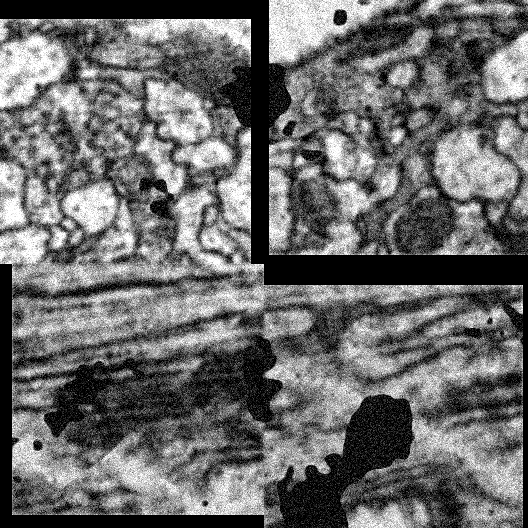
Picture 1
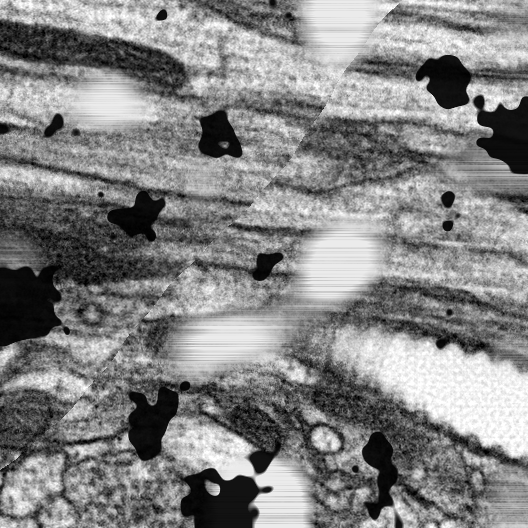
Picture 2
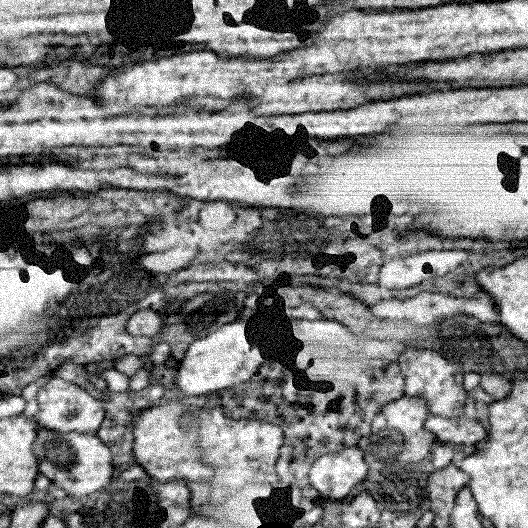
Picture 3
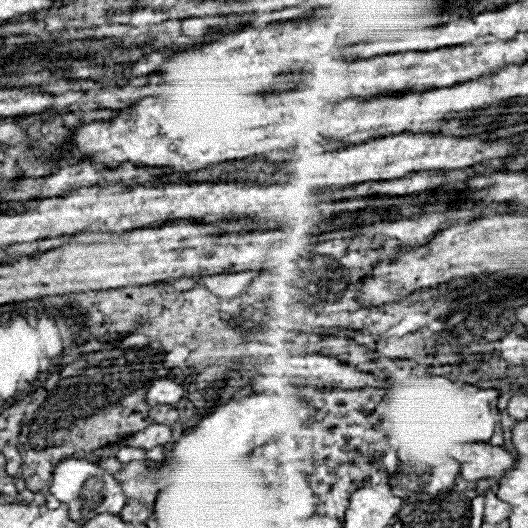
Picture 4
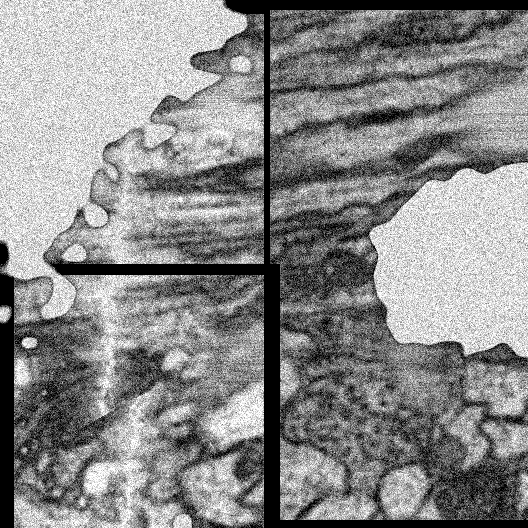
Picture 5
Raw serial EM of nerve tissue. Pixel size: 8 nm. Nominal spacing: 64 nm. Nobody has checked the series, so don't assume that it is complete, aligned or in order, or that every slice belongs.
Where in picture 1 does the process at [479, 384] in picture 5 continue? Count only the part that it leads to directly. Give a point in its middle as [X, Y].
[180, 116]

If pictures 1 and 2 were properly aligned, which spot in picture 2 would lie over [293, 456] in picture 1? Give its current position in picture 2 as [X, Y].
[419, 261]

